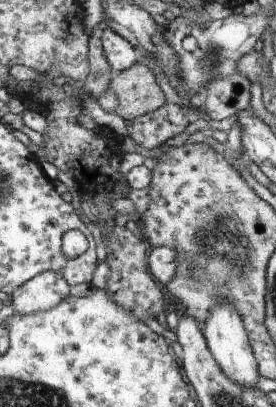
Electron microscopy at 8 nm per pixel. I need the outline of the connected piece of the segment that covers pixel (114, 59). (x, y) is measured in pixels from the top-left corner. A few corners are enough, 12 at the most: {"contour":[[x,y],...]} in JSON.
{"contour":[[113,29],[101,45],[109,66],[121,72],[136,64],[133,45]]}

